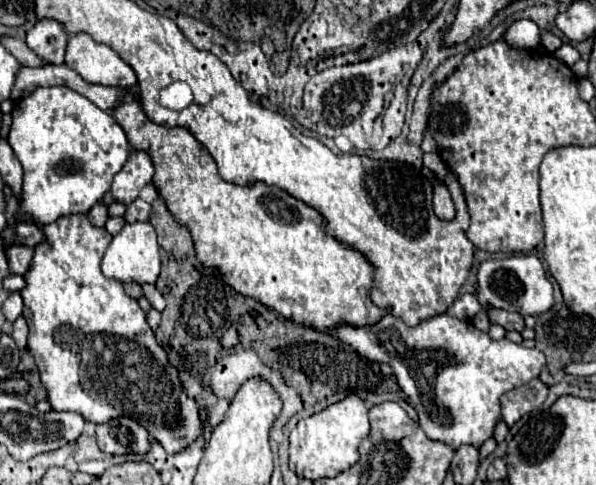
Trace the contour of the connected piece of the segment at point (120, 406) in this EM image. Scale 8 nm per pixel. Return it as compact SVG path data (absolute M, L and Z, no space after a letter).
M76 213L76 215L66 215L66 217L60 217L58 221L54 221L52 225L40 225L42 233L44 233L44 241L38 243L34 247L34 257L32 257L32 263L30 263L30 269L26 271L24 279L26 279L26 287L20 291L22 299L24 299L24 319L28 323L28 329L30 329L30 335L28 335L28 349L30 353L34 355L34 361L36 361L36 367L40 371L40 379L48 391L48 401L52 405L54 411L74 411L74 413L80 413L86 421L92 421L92 423L106 423L114 417L130 417L134 421L138 421L142 427L150 429L150 435L168 451L168 453L178 453L182 451L186 445L190 445L198 435L200 435L200 417L198 417L198 405L194 399L190 399L188 395L182 393L182 383L178 379L178 371L168 363L168 357L164 353L164 349L156 343L156 337L152 333L152 329L148 327L146 323L146 315L144 311L140 309L138 301L132 299L126 291L124 291L124 285L122 281L118 279L106 279L100 271L100 259L104 255L104 251L108 249L110 241L112 241L112 235L104 229L104 227L94 227L90 221L88 221L88 215L86 213Z

